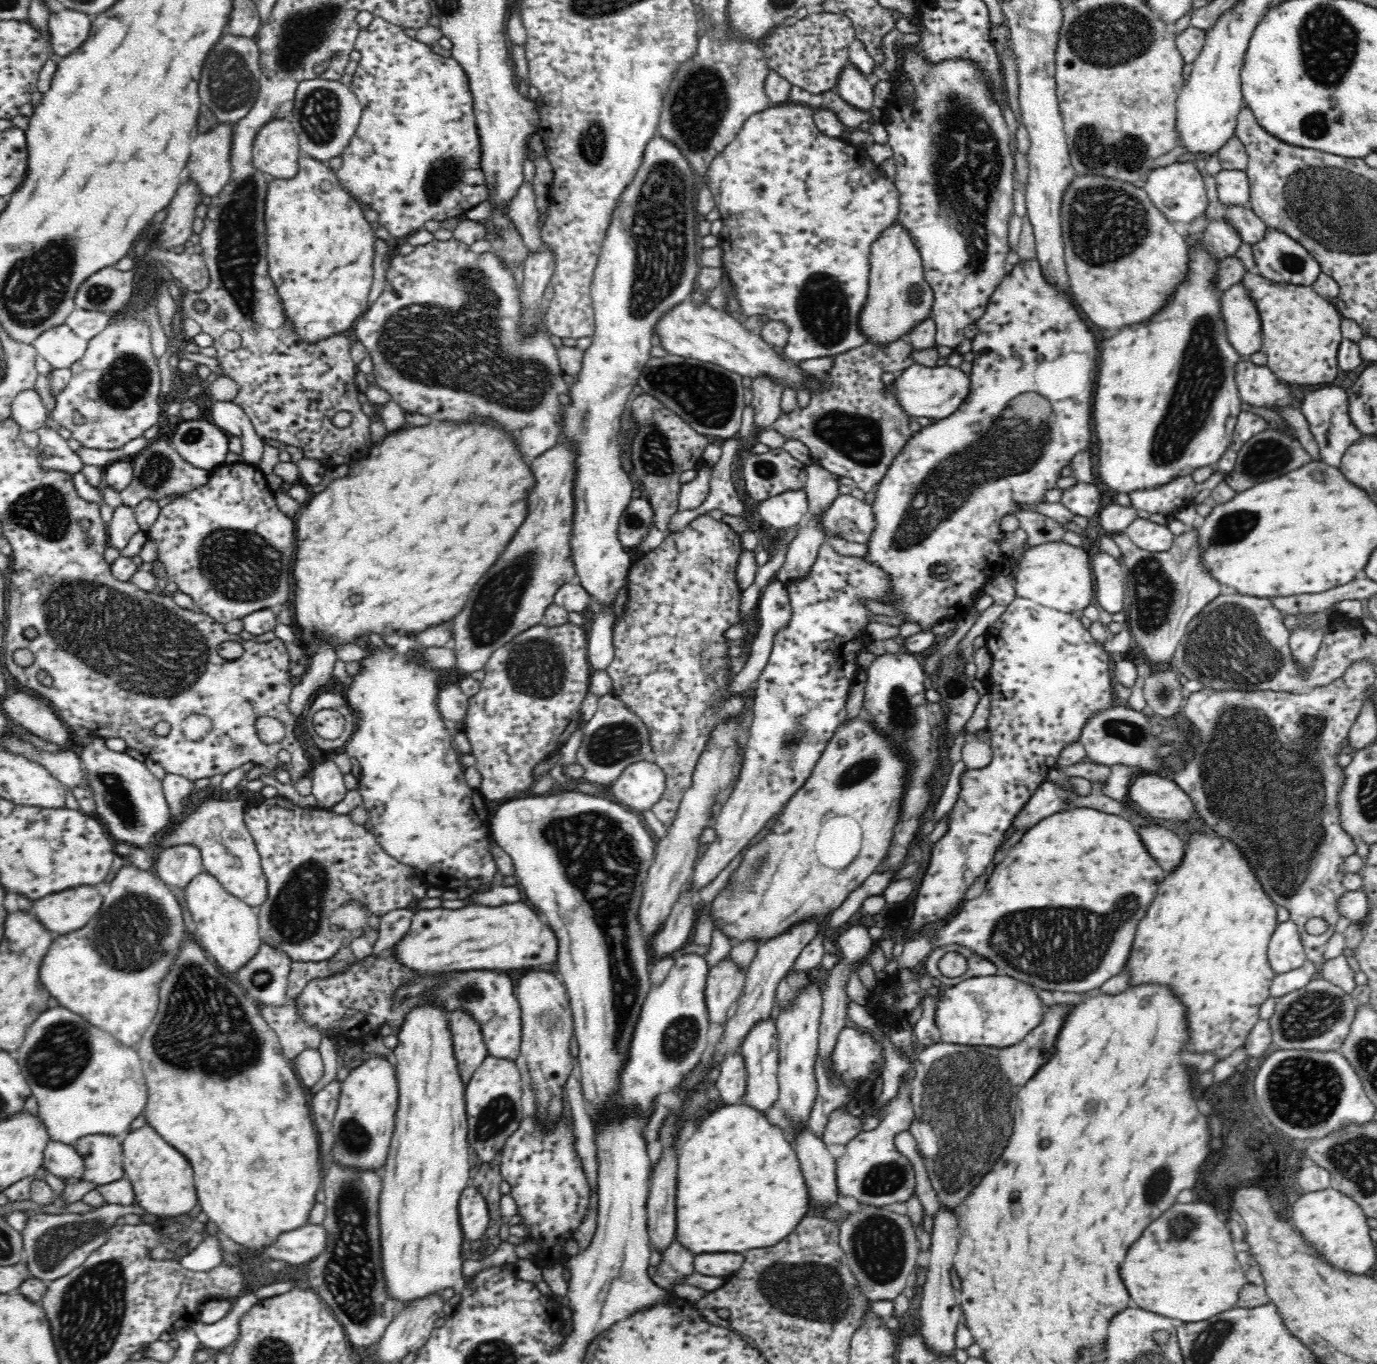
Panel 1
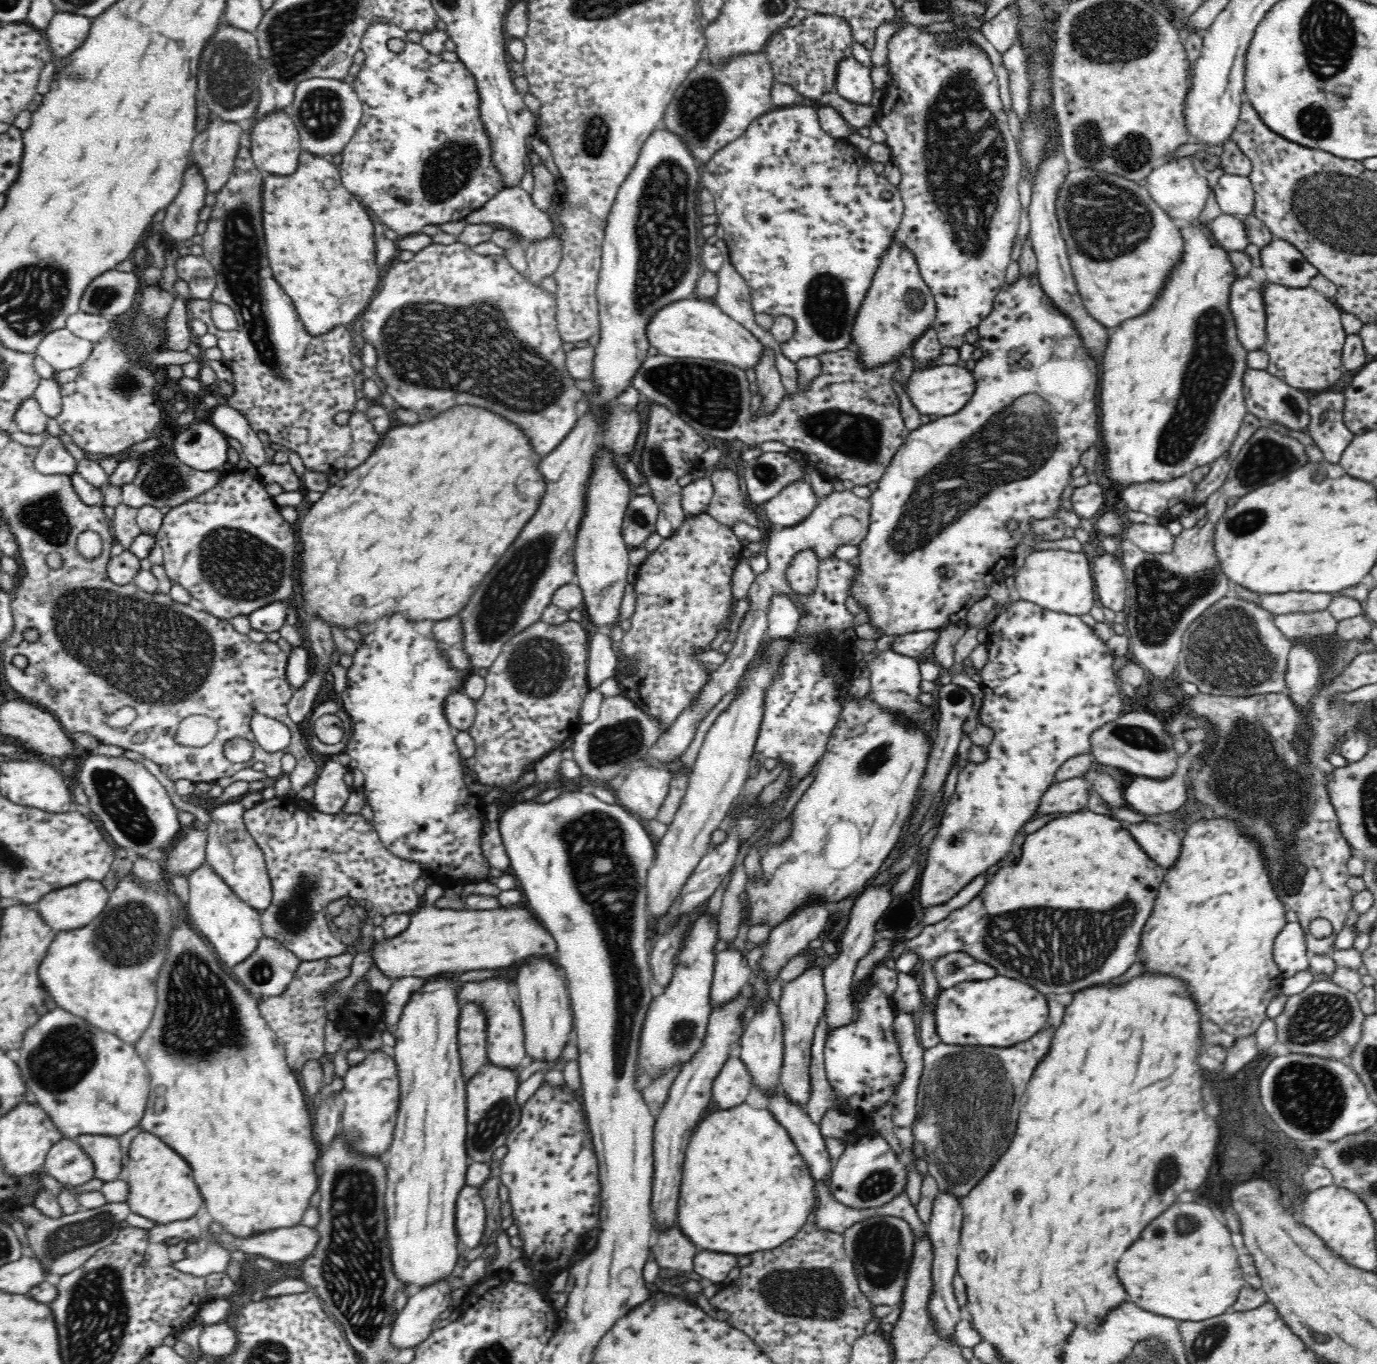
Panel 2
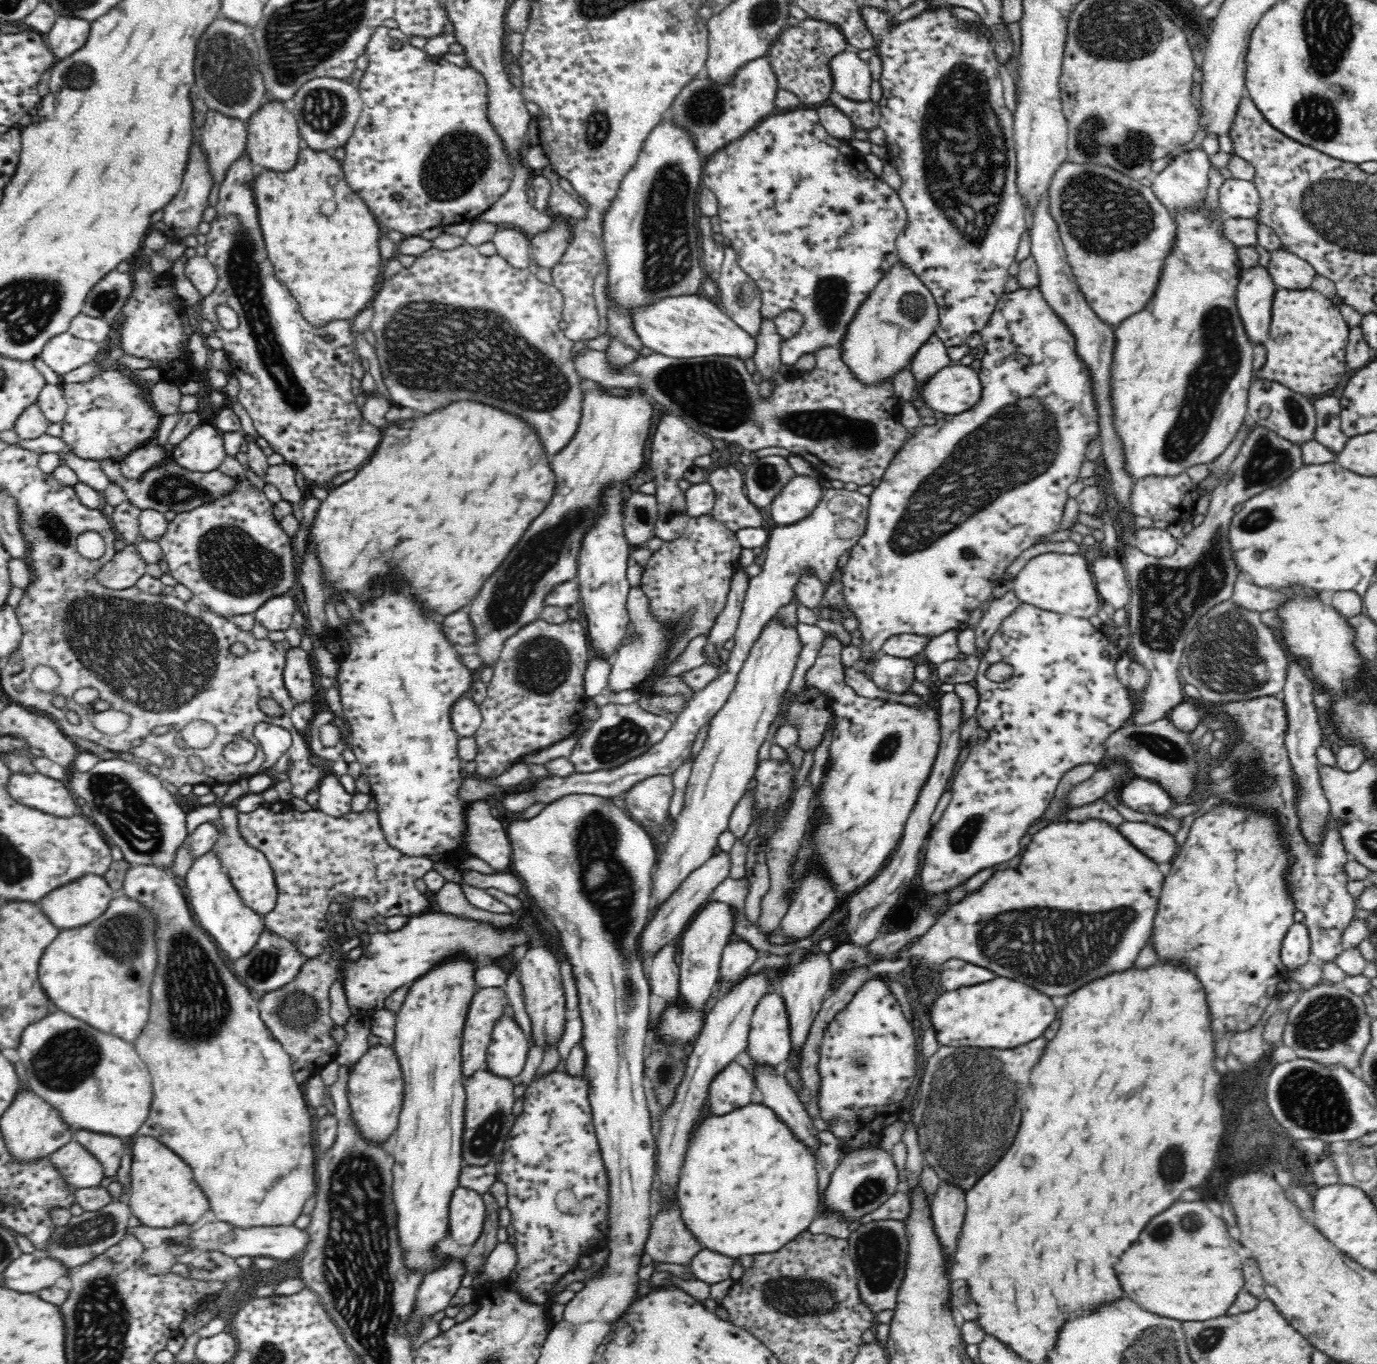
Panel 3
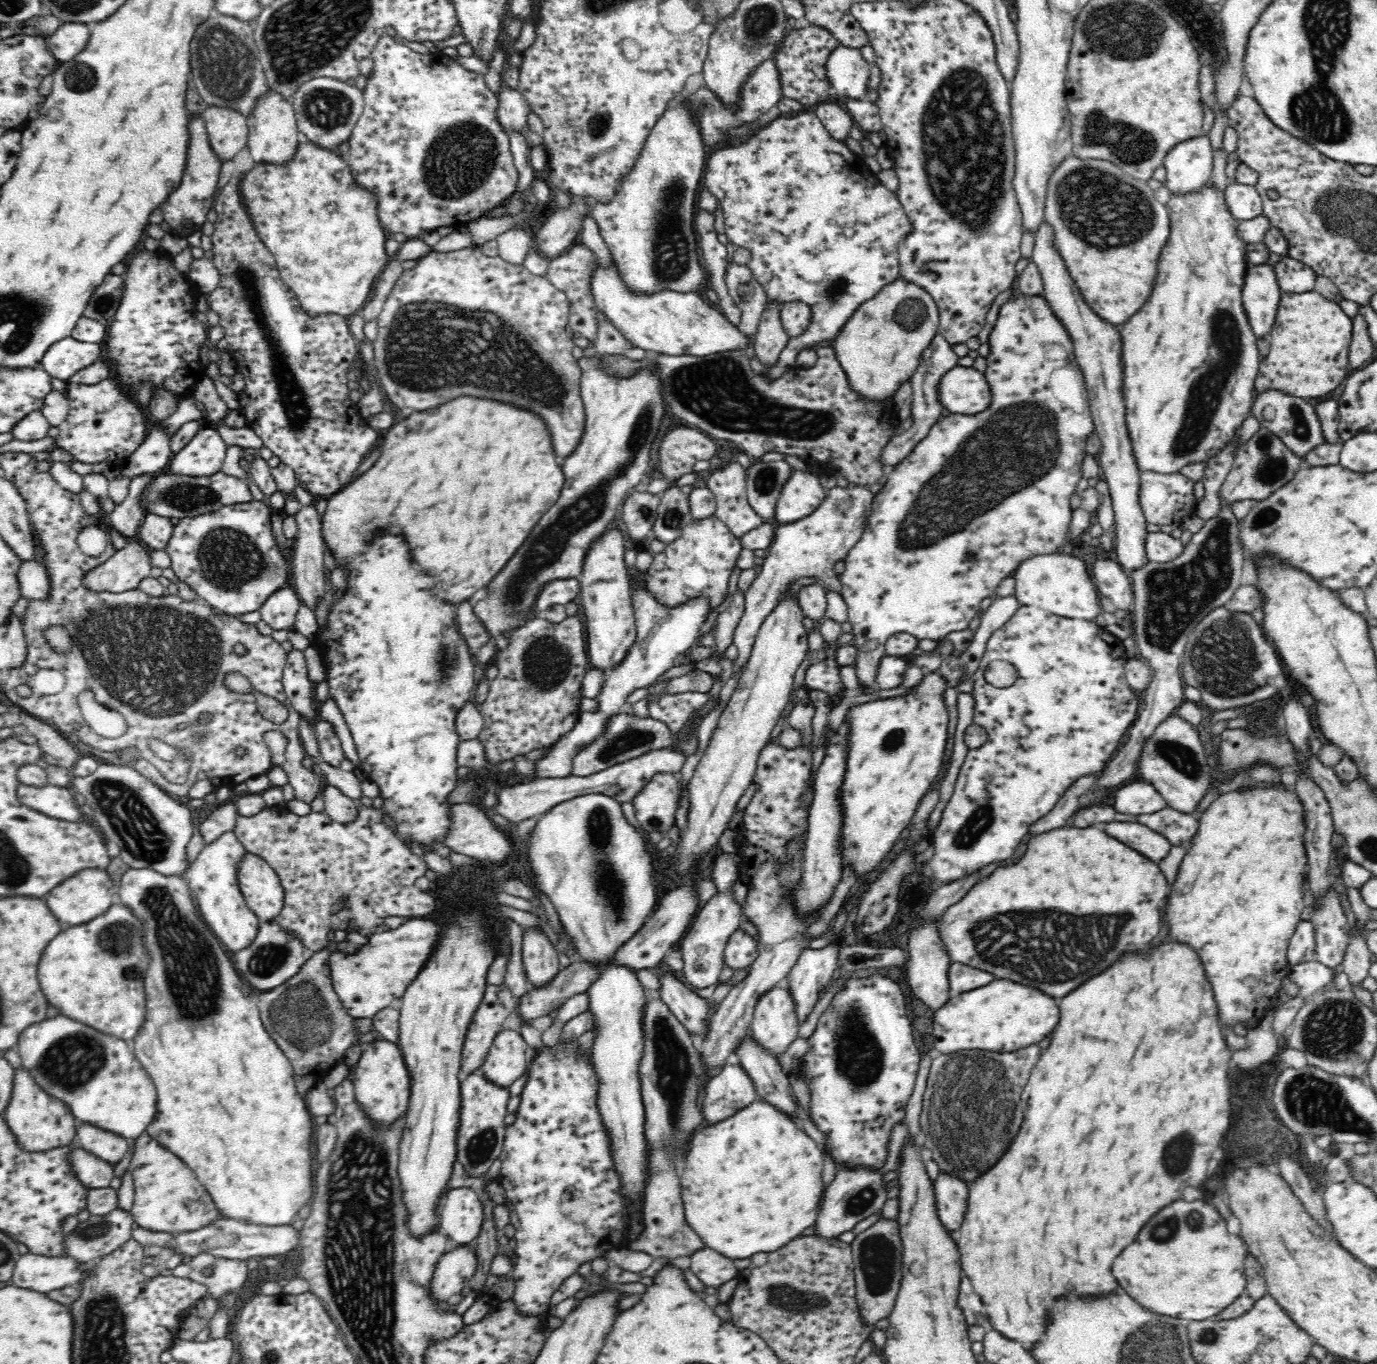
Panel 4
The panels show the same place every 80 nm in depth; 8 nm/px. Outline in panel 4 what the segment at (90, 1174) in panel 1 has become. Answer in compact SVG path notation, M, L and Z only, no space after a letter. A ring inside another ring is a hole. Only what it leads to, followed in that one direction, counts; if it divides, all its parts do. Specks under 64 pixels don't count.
M89 1122L77 1124L74 1141L86 1152L112 1164L120 1162L130 1146L130 1140Z

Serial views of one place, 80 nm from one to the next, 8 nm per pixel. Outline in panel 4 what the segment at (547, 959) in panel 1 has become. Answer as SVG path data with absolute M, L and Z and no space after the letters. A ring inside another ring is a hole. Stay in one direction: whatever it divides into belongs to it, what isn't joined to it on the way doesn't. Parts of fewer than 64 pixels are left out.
M421 917L410 918L396 929L372 932L365 944L350 950L334 950L329 956L333 990L344 1009L354 1019L372 1018L388 1007L397 1005L408 986L422 970L436 948L440 925Z

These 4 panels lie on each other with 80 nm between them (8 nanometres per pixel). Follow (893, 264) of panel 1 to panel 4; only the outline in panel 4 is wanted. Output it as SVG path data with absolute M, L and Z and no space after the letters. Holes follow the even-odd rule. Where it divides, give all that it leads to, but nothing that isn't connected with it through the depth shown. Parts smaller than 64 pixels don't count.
M898 277L881 291L854 311L830 346L856 397L878 407L890 404L894 393L911 380L939 324L938 307L922 287Z

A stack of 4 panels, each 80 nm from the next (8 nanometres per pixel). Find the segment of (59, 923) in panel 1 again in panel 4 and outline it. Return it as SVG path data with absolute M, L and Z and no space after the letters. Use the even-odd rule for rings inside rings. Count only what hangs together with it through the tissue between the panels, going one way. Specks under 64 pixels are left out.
M84 868L78 870L74 876L66 878L64 882L60 882L46 896L46 902L51 913L58 918L59 922L67 927L68 924L76 926L76 924L86 924L93 918L104 914L112 905L118 902L119 887L110 878L106 869L101 868Z

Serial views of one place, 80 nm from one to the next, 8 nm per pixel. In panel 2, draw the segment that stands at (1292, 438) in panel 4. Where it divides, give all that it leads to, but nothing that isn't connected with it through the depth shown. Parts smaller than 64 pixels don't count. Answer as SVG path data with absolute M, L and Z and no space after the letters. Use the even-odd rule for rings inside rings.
M1248 369L1244 373L1244 394L1245 407L1248 414L1254 415L1265 426L1278 424L1284 428L1296 432L1308 432L1310 418L1309 398L1299 391L1286 384L1283 380L1272 376L1265 370Z

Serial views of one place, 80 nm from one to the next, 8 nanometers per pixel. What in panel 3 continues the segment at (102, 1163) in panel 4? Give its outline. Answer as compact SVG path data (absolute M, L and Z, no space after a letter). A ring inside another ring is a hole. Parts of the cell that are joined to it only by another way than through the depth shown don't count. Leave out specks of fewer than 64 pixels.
M75 1140L53 1152L51 1159L64 1180L73 1184L75 1188L101 1186L106 1177L99 1160Z

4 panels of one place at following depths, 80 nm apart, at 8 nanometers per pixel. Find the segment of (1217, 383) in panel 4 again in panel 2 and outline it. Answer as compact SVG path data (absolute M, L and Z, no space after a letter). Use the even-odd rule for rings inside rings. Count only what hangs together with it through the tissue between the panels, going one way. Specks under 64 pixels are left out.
M1197 219L1189 222L1188 226L1180 228L1182 241L1184 241L1182 258L1172 266L1172 270L1164 282L1166 286L1162 288L1162 294L1158 296L1158 302L1154 302L1154 308L1150 308L1146 314L1132 318L1128 322L1122 322L1122 326L1118 326L1118 330L1110 334L1110 342L1108 342L1108 348L1105 352L1106 356L1103 356L1101 362L1102 382L1100 382L1099 407L1102 410L1102 426L1100 429L1106 441L1103 453L1107 458L1109 475L1120 484L1128 484L1129 486L1138 482L1150 482L1150 480L1171 481L1189 474L1197 466L1212 464L1232 446L1243 418L1248 414L1243 387L1244 373L1248 370L1246 368L1248 366L1248 350L1238 340L1234 315L1230 310L1231 286L1238 276L1235 275L1230 252L1217 243L1209 229L1209 224L1210 222L1201 222Z

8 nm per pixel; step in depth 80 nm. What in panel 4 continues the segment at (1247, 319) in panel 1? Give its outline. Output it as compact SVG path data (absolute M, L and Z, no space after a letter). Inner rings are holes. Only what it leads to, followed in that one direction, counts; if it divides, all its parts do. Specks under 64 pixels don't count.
M1247 264L1242 301L1256 336L1267 337L1272 330L1282 293L1277 281L1275 264Z

